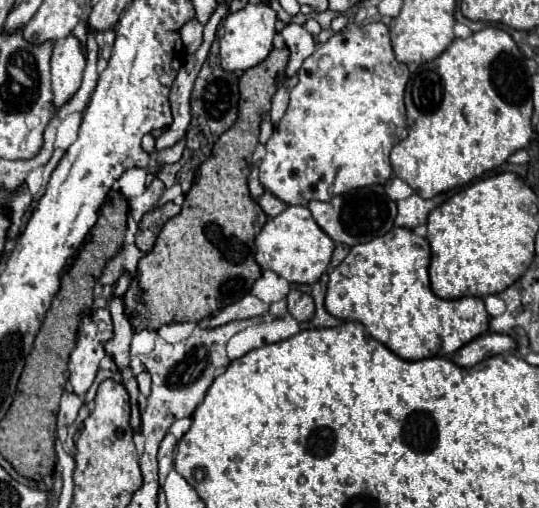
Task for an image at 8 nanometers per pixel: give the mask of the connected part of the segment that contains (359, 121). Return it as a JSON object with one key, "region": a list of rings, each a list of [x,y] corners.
{"region":[[[373,22],[333,34],[303,62],[297,78],[299,82],[291,90],[289,108],[273,130],[267,142],[267,156],[259,166],[263,188],[287,204],[307,206],[309,200],[327,202],[347,190],[385,184],[391,178],[389,152],[407,136],[403,92],[409,80],[407,66],[395,60],[387,26]]]}

